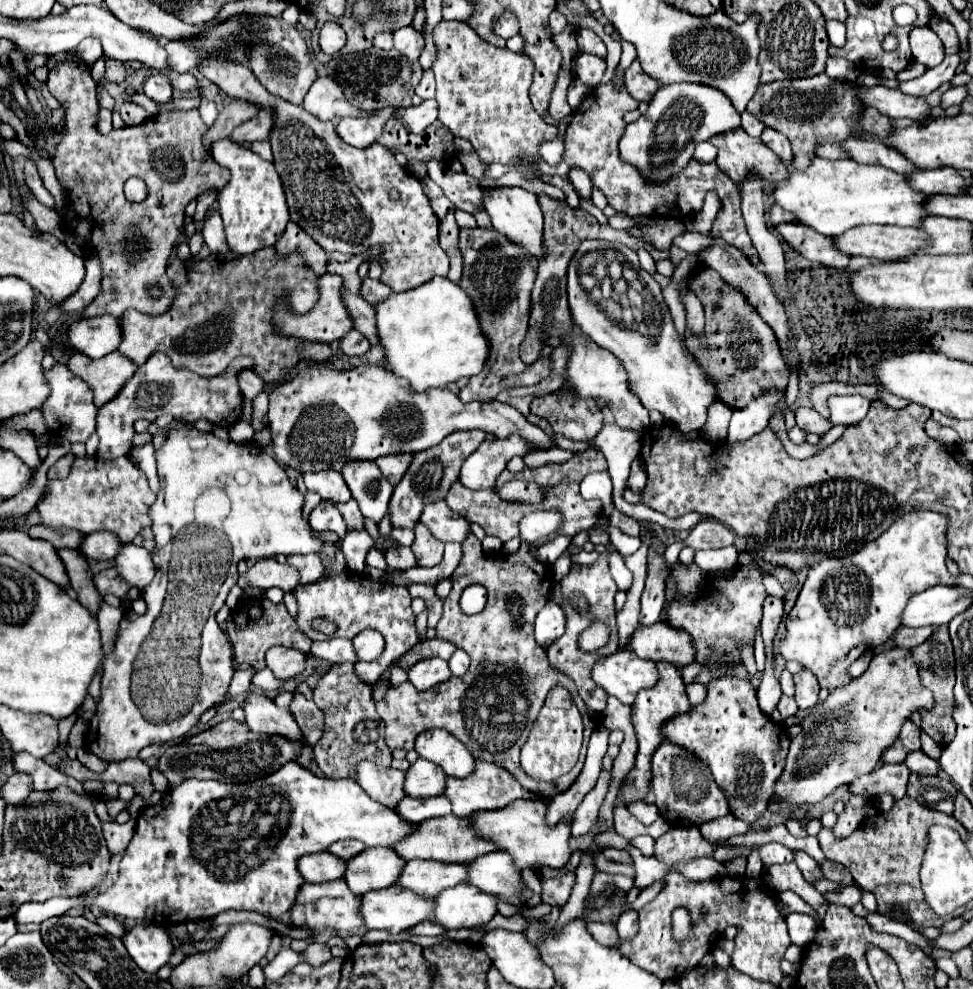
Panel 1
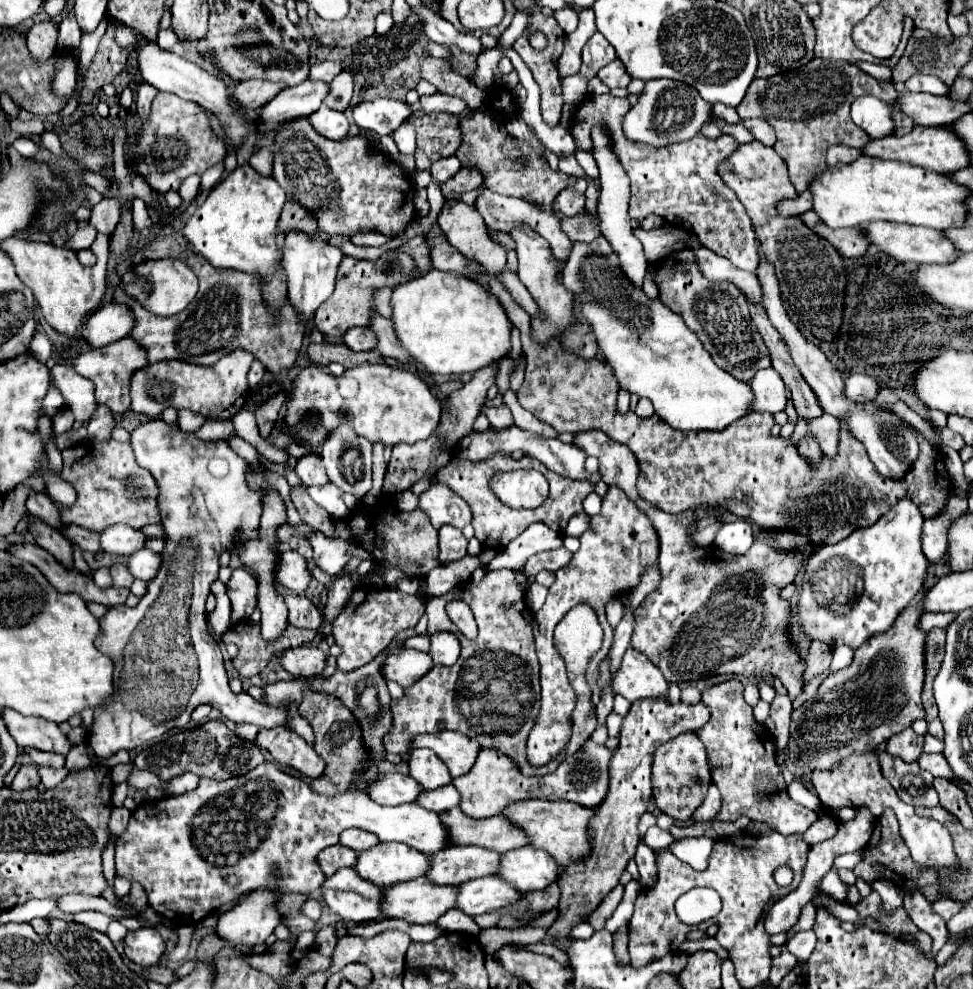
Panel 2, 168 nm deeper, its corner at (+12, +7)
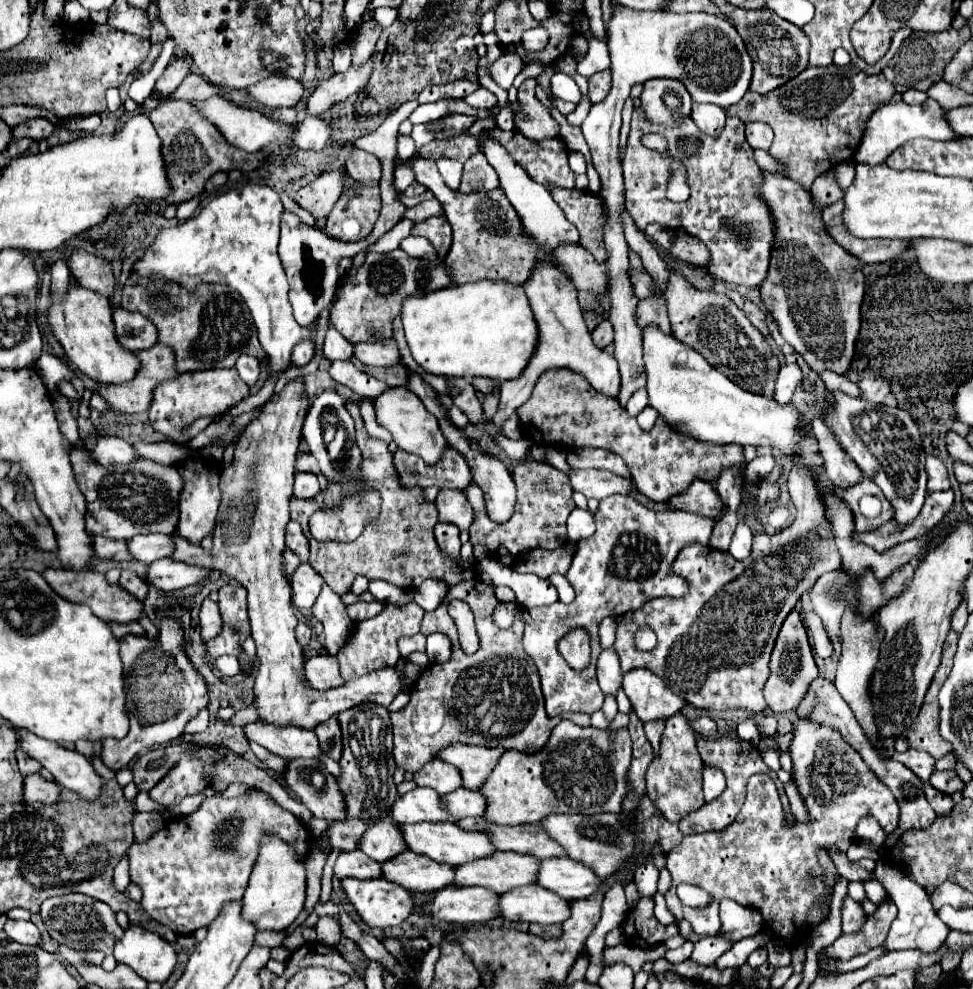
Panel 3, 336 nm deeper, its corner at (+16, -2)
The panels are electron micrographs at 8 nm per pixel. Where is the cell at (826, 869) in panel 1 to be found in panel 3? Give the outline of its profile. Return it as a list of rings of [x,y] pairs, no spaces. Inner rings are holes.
[[[850,881],[848,883],[848,897],[852,897],[854,901],[864,901],[866,899],[866,893],[864,893],[864,885],[862,881]]]

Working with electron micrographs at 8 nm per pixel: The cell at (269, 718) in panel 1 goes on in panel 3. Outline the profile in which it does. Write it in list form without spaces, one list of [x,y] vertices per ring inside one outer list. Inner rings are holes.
[[[290,759],[282,777],[314,817],[344,819],[344,799],[336,777],[318,759]]]

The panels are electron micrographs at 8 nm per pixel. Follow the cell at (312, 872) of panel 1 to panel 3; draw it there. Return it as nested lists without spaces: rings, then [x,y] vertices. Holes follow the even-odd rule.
[[[358,849],[350,853],[340,853],[334,865],[334,877],[336,879],[346,879],[346,877],[374,879],[374,877],[380,877],[380,863],[368,859]]]

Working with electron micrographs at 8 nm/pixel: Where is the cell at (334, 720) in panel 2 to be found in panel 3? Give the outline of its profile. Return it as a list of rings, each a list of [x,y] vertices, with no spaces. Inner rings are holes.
[[[330,717],[324,723],[318,723],[314,727],[314,733],[320,741],[320,749],[332,757],[334,761],[340,761],[342,757],[342,733],[340,733],[340,723],[336,717]]]

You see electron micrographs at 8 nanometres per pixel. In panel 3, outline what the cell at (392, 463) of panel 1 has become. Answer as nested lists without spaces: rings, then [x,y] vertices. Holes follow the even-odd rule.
[[[446,447],[438,463],[434,465],[426,465],[424,459],[420,459],[418,455],[398,449],[394,453],[394,467],[400,483],[408,489],[412,487],[464,489],[472,481],[466,459],[452,447]]]

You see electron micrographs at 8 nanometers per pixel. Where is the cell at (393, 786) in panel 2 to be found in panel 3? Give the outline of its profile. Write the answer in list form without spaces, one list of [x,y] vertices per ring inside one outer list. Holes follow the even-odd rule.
[[[416,787],[400,795],[390,809],[390,819],[398,823],[418,823],[418,821],[454,821],[440,805],[440,795],[430,787]]]

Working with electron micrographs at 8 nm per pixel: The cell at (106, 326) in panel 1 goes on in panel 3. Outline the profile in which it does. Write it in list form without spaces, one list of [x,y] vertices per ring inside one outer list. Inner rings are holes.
[[[116,307],[112,313],[118,343],[132,353],[148,349],[156,343],[156,327],[140,313],[130,313],[124,307]]]

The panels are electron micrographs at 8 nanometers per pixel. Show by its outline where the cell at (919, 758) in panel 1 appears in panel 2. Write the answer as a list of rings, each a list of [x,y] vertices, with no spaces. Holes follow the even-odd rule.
[[[922,754],[918,760],[918,766],[932,772],[934,776],[952,780],[952,768],[948,766],[948,762],[944,762],[942,754]]]

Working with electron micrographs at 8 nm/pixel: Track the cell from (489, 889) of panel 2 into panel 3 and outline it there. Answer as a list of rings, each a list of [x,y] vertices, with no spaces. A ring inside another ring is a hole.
[[[524,885],[498,895],[498,915],[506,923],[562,923],[568,919],[568,901],[536,885]]]

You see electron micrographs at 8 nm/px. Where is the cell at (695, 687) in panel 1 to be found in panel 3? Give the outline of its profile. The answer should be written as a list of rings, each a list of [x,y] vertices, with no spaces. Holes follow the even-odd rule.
[[[678,711],[666,721],[666,729],[662,733],[660,743],[660,755],[650,763],[646,771],[646,795],[670,823],[680,823],[688,813],[704,805],[702,771],[704,765],[700,753],[696,751],[696,733],[688,727],[686,715]]]

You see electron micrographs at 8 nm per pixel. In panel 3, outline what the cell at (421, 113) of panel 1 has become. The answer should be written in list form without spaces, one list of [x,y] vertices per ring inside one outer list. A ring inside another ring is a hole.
[[[480,87],[480,89],[476,89],[472,95],[468,95],[468,97],[466,97],[466,103],[468,103],[470,107],[476,107],[476,109],[488,109],[488,107],[492,107],[492,105],[498,105],[496,95],[494,95],[492,91],[484,89],[484,87]]]

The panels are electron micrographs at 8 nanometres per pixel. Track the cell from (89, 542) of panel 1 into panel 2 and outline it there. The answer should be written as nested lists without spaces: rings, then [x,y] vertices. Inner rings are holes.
[[[124,524],[110,526],[100,534],[100,542],[102,542],[104,552],[116,554],[116,556],[126,556],[136,550],[142,550],[146,540],[148,538],[144,536],[142,530],[136,530],[136,528],[124,526]]]

